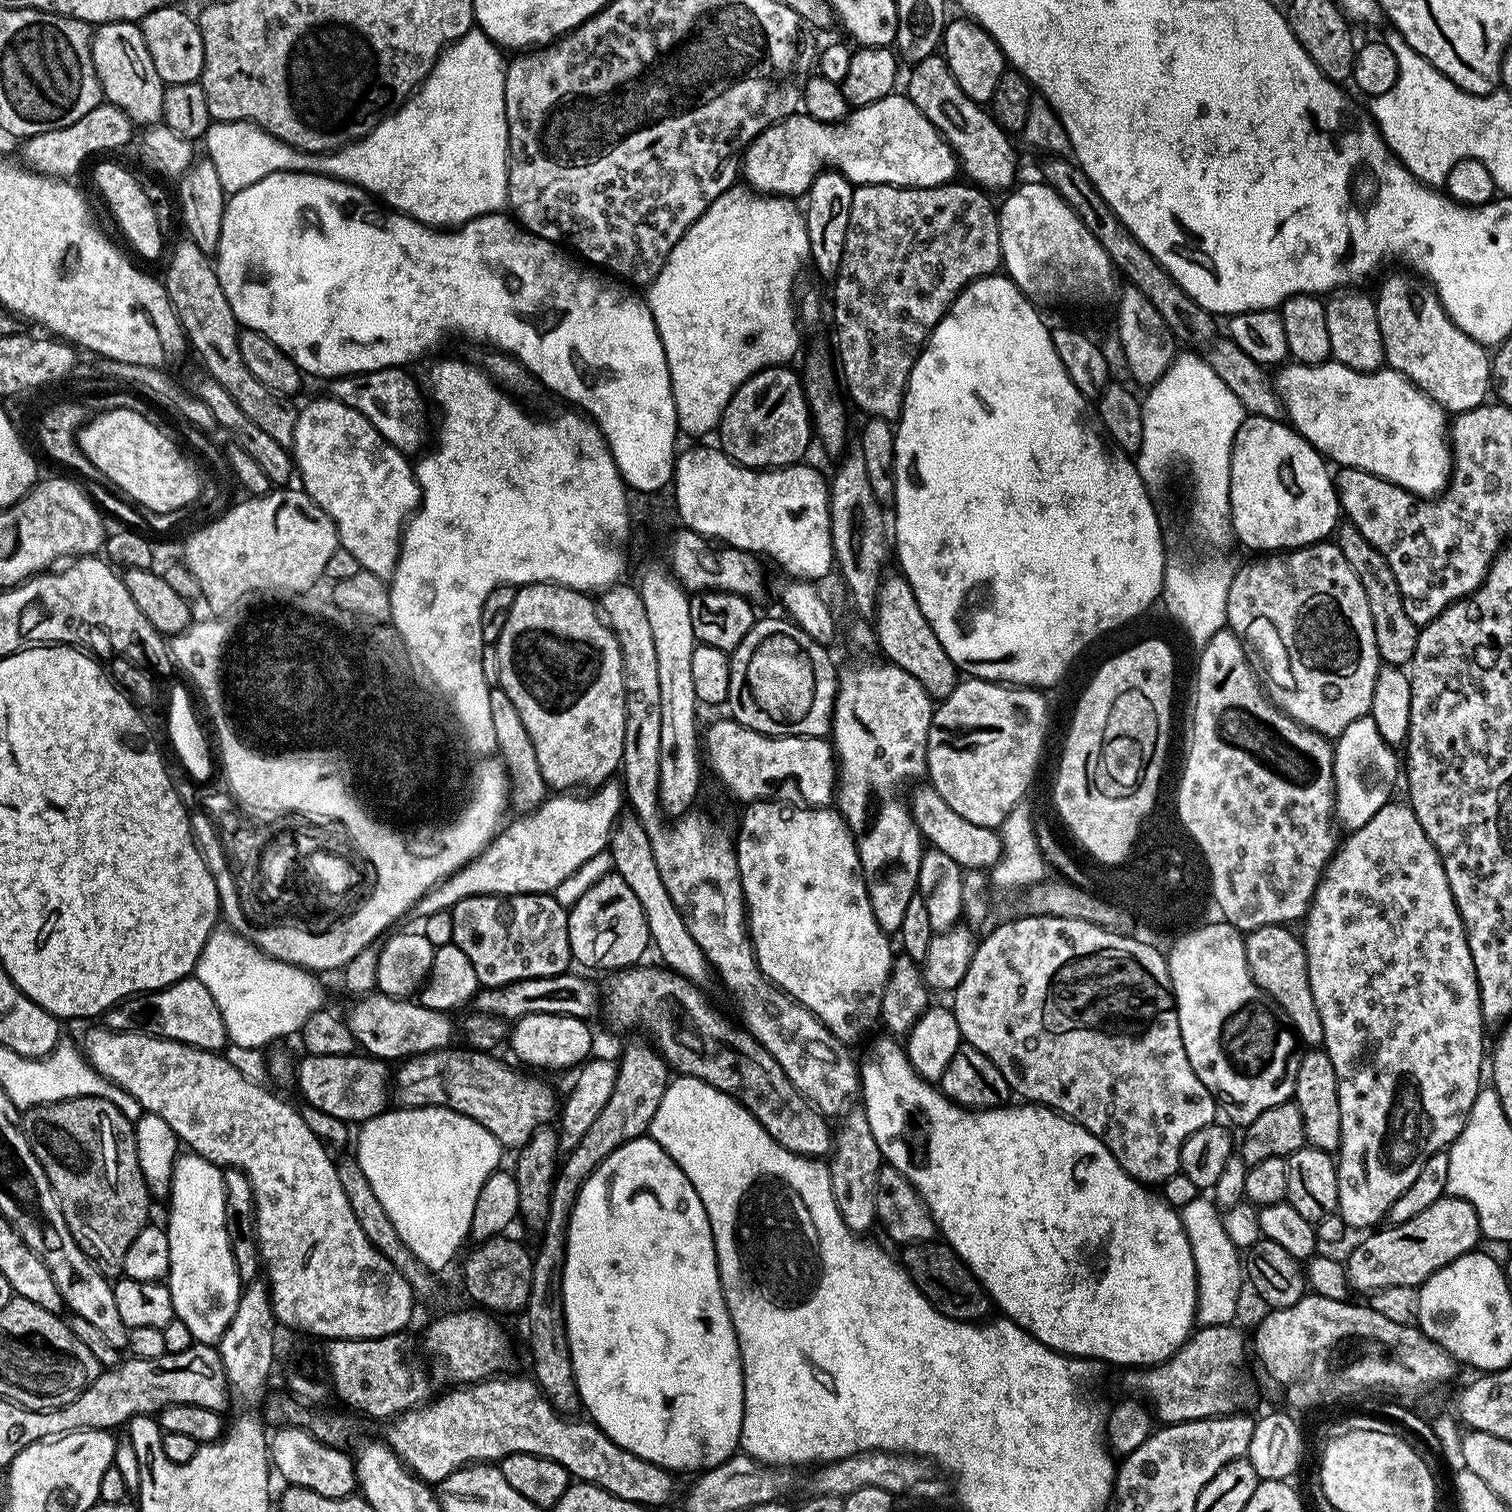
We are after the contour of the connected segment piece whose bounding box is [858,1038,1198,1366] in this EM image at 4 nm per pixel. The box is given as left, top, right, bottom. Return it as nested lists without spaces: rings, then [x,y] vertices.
[[[895,1039],[876,1040],[868,1048],[868,1053],[858,1064],[858,1088],[864,1092],[862,1107],[866,1118],[870,1118],[870,1130],[874,1130],[874,1142],[886,1161],[887,1167],[898,1170],[911,1182],[919,1194],[928,1213],[936,1224],[943,1243],[953,1248],[968,1265],[968,1269],[978,1278],[993,1305],[1001,1308],[1003,1315],[1013,1320],[1019,1328],[1025,1328],[1034,1338],[1038,1338],[1048,1348],[1062,1352],[1065,1356],[1079,1356],[1093,1362],[1105,1360],[1108,1364],[1132,1364],[1128,1366],[1155,1366],[1170,1359],[1192,1335],[1197,1327],[1196,1318],[1196,1267],[1190,1242],[1184,1233],[1180,1213],[1173,1208],[1163,1195],[1156,1196],[1151,1187],[1134,1179],[1110,1154],[1090,1130],[1076,1124],[1069,1116],[1031,1102],[1017,1103],[1017,1108],[961,1108],[952,1103],[935,1083],[923,1080],[908,1060],[907,1051],[895,1044]]]

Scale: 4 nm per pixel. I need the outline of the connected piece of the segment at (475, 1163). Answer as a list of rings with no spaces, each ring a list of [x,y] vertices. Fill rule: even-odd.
[[[396,1108],[395,1110],[385,1110],[380,1113],[380,1115],[365,1120],[363,1124],[359,1125],[357,1134],[355,1133],[354,1142],[356,1138],[356,1152],[354,1152],[355,1160],[362,1166],[362,1174],[366,1174],[366,1178],[370,1181],[370,1186],[374,1189],[374,1194],[378,1197],[378,1202],[382,1202],[382,1207],[386,1209],[386,1214],[390,1214],[390,1222],[394,1222],[394,1230],[404,1230],[404,1214],[438,1214],[438,1200],[473,1200],[473,1202],[478,1202],[478,1194],[482,1194],[482,1186],[486,1182],[486,1178],[490,1178],[492,1172],[497,1171],[501,1167],[500,1155],[502,1155],[502,1149],[500,1143],[494,1138],[494,1134],[490,1134],[490,1130],[486,1130],[486,1126],[482,1126],[478,1122],[474,1122],[474,1118],[466,1118],[466,1114],[458,1114],[454,1110],[449,1108]]]

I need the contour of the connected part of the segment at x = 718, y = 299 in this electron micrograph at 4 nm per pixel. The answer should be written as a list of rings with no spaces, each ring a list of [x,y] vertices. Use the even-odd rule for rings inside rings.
[[[733,186],[727,188],[726,191],[721,194],[718,199],[711,204],[710,207],[705,210],[700,217],[692,225],[690,226],[690,230],[686,230],[686,234],[676,243],[674,246],[674,250],[670,250],[670,254],[668,255],[667,262],[662,266],[662,270],[658,273],[655,278],[652,279],[651,284],[647,285],[646,288],[646,299],[648,302],[648,308],[652,311],[652,317],[654,318],[654,326],[658,330],[658,334],[660,335],[660,341],[662,342],[662,350],[666,354],[666,362],[668,363],[668,369],[670,370],[670,382],[672,383],[672,393],[674,394],[674,402],[676,403],[676,422],[681,433],[684,432],[688,436],[704,436],[707,432],[715,433],[720,426],[720,419],[722,418],[722,414],[726,410],[726,406],[730,402],[730,398],[736,391],[739,390],[742,385],[748,381],[751,376],[754,374],[758,374],[763,368],[779,368],[781,366],[791,365],[793,362],[792,359],[796,356],[796,351],[800,348],[800,328],[801,325],[798,323],[798,312],[794,307],[794,296],[792,300],[792,287],[796,284],[796,279],[800,276],[800,267],[803,264],[806,264],[806,261],[809,259],[808,251],[810,250],[810,238],[808,237],[808,231],[806,230],[806,226],[804,225],[806,216],[803,211],[800,212],[796,209],[797,201],[792,198],[785,198],[783,196],[774,196],[774,195],[761,195],[759,192],[749,190],[744,186]]]

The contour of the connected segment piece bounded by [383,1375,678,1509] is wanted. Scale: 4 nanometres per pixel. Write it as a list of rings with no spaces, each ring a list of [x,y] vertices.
[[[511,1376],[453,1387],[453,1392],[440,1397],[437,1395],[431,1402],[397,1416],[385,1427],[388,1429],[383,1439],[394,1450],[396,1457],[429,1486],[437,1486],[459,1468],[470,1464],[491,1464],[505,1460],[510,1454],[534,1454],[538,1458],[558,1462],[558,1466],[565,1468],[569,1477],[577,1481],[593,1484],[618,1498],[643,1504],[649,1509],[660,1508],[675,1498],[677,1473],[669,1472],[654,1462],[646,1462],[646,1458],[638,1458],[638,1454],[630,1454],[630,1450],[618,1446],[601,1428],[587,1419],[576,1420],[580,1418],[569,1418],[557,1412],[556,1407],[544,1396],[544,1391],[536,1385],[535,1379],[519,1380]]]

